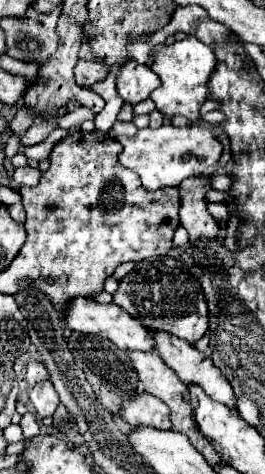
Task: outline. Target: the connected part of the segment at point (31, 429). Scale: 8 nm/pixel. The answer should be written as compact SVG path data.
M26 412L26 414L22 416L20 428L22 428L22 432L24 432L24 438L32 438L32 436L36 436L38 430L40 430L40 426L38 426L34 414L30 414L30 412Z

